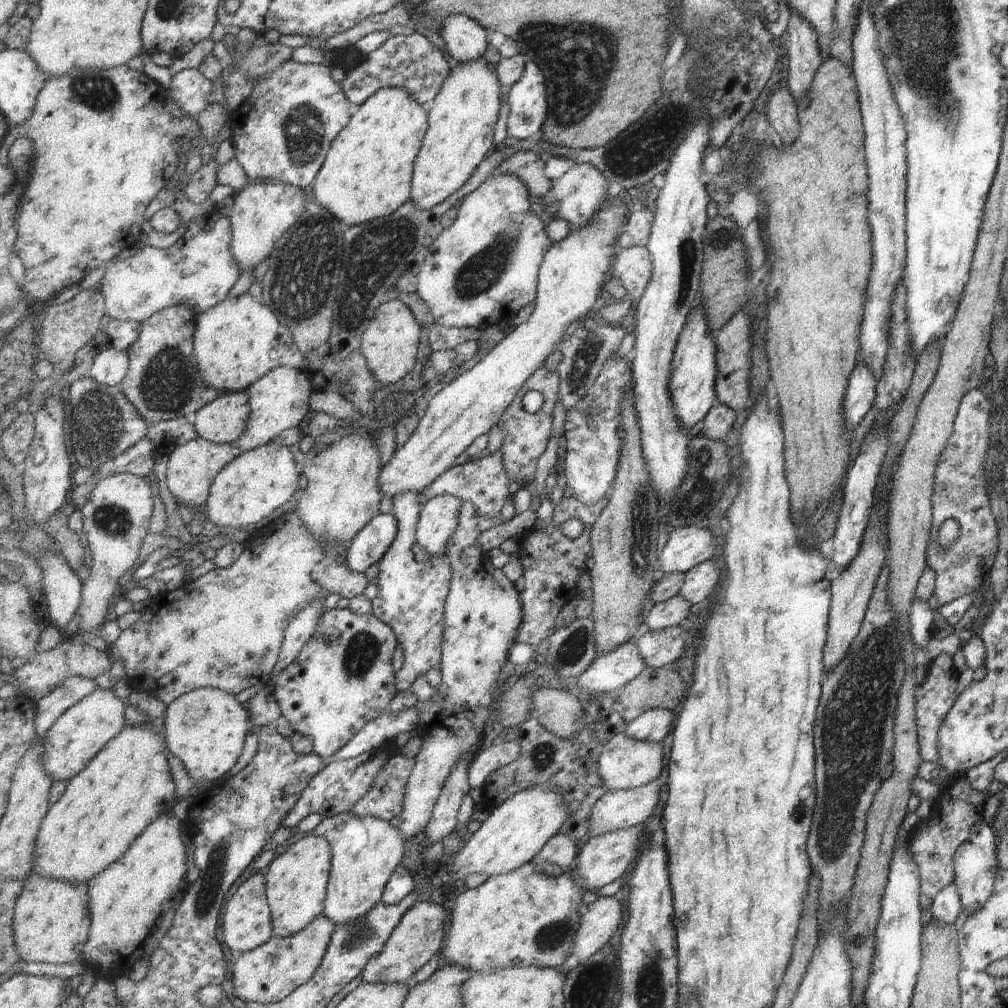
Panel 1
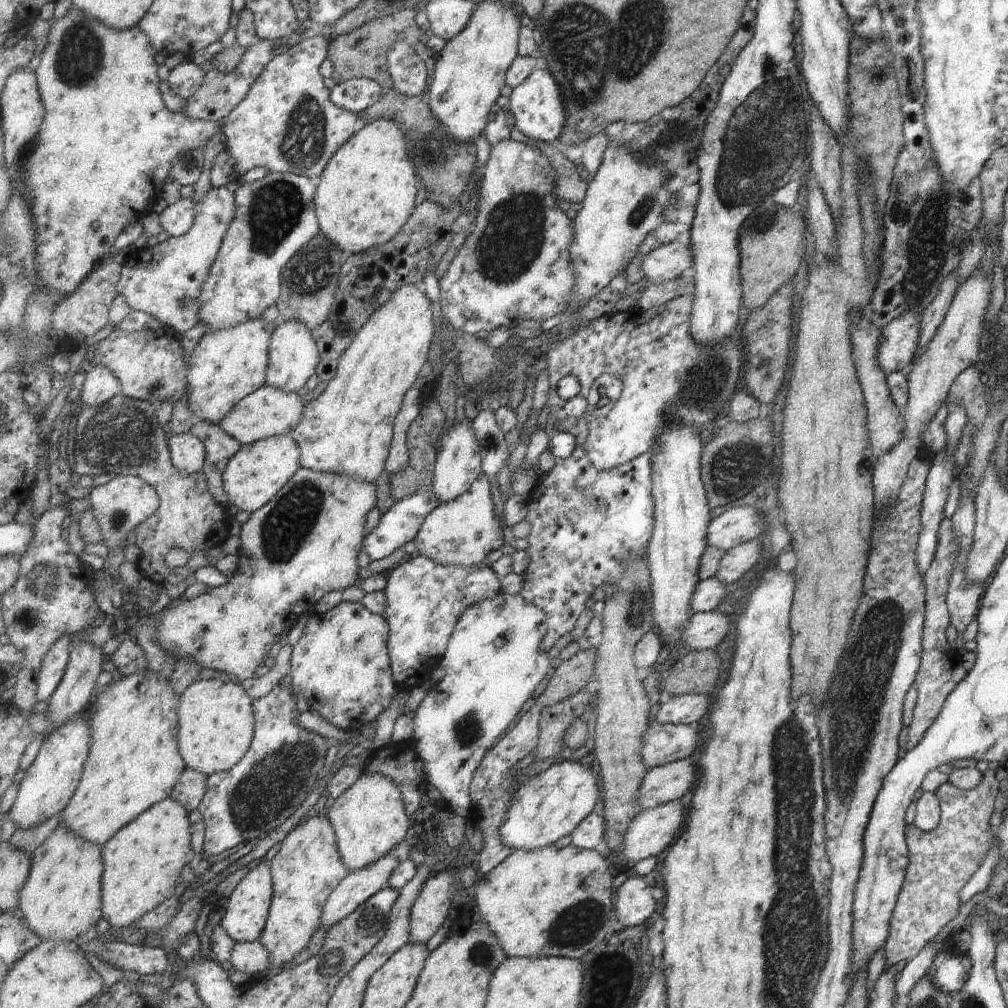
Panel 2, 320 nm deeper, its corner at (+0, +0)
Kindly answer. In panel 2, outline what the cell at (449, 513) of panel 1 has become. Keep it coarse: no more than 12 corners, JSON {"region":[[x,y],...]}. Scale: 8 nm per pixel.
{"region":[[459,414],[440,440],[431,490],[442,503],[483,472],[472,422]]}

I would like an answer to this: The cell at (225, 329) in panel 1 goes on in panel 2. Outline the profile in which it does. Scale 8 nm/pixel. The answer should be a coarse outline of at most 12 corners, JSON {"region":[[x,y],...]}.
{"region":[[277,324],[203,334],[187,359],[189,410],[220,425],[267,384]]}

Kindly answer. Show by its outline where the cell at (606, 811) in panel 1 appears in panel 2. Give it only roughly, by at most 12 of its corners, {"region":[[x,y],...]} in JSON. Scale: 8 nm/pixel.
{"region":[[691,760],[650,768],[640,788],[645,810],[683,798],[695,780]]}

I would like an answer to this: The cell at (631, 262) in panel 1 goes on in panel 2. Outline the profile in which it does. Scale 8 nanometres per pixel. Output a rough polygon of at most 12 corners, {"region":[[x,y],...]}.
{"region":[[681,240],[644,256],[649,283],[692,273],[691,241]]}

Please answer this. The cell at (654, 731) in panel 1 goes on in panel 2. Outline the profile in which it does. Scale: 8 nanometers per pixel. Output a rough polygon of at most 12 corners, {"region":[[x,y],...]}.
{"region":[[705,694],[669,696],[655,717],[690,725],[709,712]]}

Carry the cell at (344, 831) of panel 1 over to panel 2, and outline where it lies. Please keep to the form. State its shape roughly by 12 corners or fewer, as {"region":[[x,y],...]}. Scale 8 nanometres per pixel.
{"region":[[367,773],[326,816],[350,872],[405,841],[400,786]]}

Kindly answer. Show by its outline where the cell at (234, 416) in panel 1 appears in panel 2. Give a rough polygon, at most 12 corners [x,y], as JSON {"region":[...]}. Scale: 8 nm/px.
{"region":[[266,384],[220,425],[242,445],[290,435],[305,407]]}

